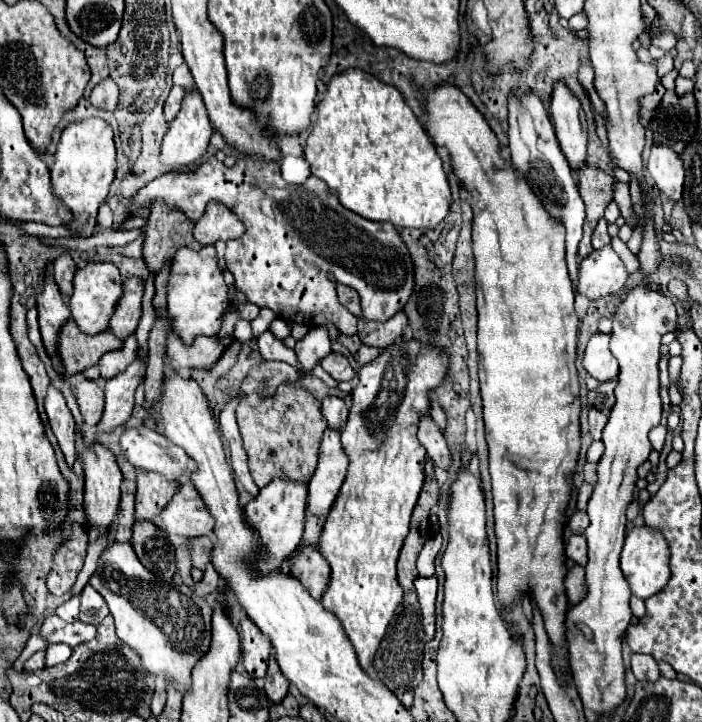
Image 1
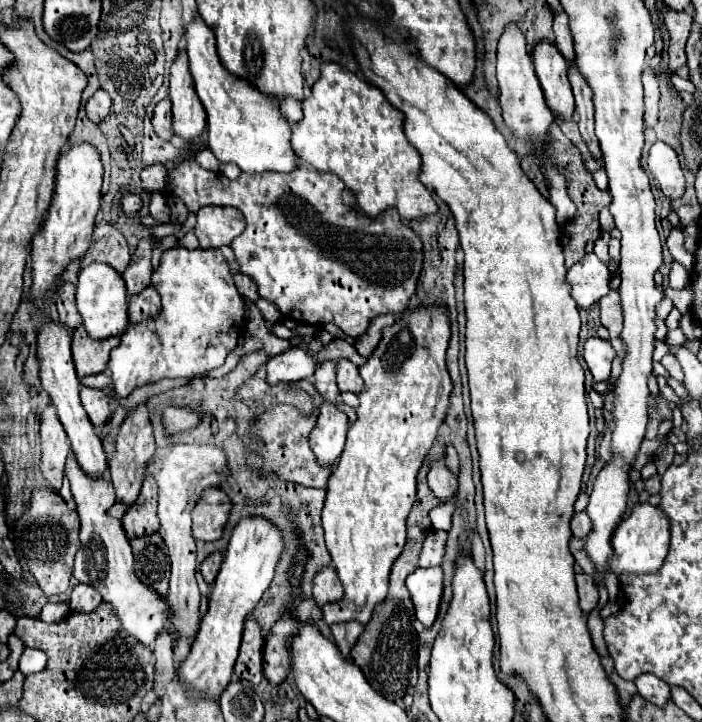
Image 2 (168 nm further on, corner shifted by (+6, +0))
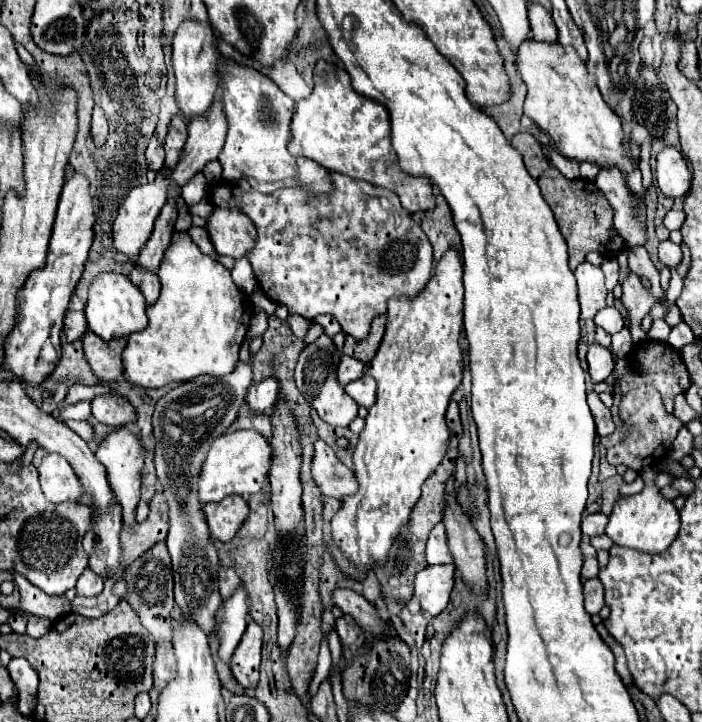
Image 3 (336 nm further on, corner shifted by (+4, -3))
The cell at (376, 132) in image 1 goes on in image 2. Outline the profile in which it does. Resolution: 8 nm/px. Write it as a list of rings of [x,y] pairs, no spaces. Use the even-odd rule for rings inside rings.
[[[331,62],[321,64],[321,76],[311,88],[311,96],[303,100],[303,118],[293,126],[291,136],[293,152],[309,162],[311,166],[337,174],[349,190],[355,192],[359,208],[375,218],[389,208],[397,208],[401,218],[419,218],[427,214],[435,214],[439,208],[431,196],[431,192],[419,182],[419,166],[421,158],[419,152],[407,144],[403,134],[403,114],[391,106],[391,102],[383,96],[383,92],[369,84],[367,80],[359,78],[357,74],[349,72],[347,68]]]

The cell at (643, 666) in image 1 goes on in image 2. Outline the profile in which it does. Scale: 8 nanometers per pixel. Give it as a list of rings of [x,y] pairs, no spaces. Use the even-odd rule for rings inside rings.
[[[641,674],[635,680],[635,684],[637,684],[639,694],[645,700],[653,702],[655,706],[663,706],[663,704],[671,702],[671,688],[661,678],[657,678],[655,674]]]

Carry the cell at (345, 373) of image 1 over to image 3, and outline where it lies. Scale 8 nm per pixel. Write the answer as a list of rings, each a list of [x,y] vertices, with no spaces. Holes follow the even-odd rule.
[[[361,375],[359,379],[351,381],[345,387],[345,391],[349,397],[353,397],[359,405],[363,405],[367,409],[375,403],[375,383],[373,383],[371,375]]]

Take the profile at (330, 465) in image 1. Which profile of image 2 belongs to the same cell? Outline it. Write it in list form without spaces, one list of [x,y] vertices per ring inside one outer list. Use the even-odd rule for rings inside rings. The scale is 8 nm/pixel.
[[[323,400],[319,408],[319,418],[315,424],[315,430],[311,432],[311,450],[323,464],[333,464],[343,448],[345,448],[345,434],[347,434],[347,414],[337,408],[337,404],[331,404]]]

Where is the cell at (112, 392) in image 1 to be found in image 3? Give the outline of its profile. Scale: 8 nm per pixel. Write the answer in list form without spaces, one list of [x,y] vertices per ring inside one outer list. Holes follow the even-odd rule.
[[[175,233],[159,267],[161,295],[153,307],[147,307],[149,325],[129,335],[123,349],[123,379],[131,385],[159,389],[169,383],[187,383],[199,375],[223,377],[233,373],[239,361],[239,349],[247,333],[247,297],[233,283],[229,269],[219,261],[203,255],[187,233]]]

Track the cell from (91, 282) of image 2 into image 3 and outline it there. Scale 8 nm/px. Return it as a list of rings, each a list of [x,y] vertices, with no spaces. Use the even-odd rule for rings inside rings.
[[[115,271],[99,273],[91,281],[91,285],[89,285],[89,299],[87,299],[87,305],[85,305],[85,315],[87,315],[89,329],[97,337],[101,337],[103,341],[129,337],[131,333],[143,331],[147,327],[143,295],[137,291],[137,287],[133,287],[133,283],[125,275],[115,273]]]

